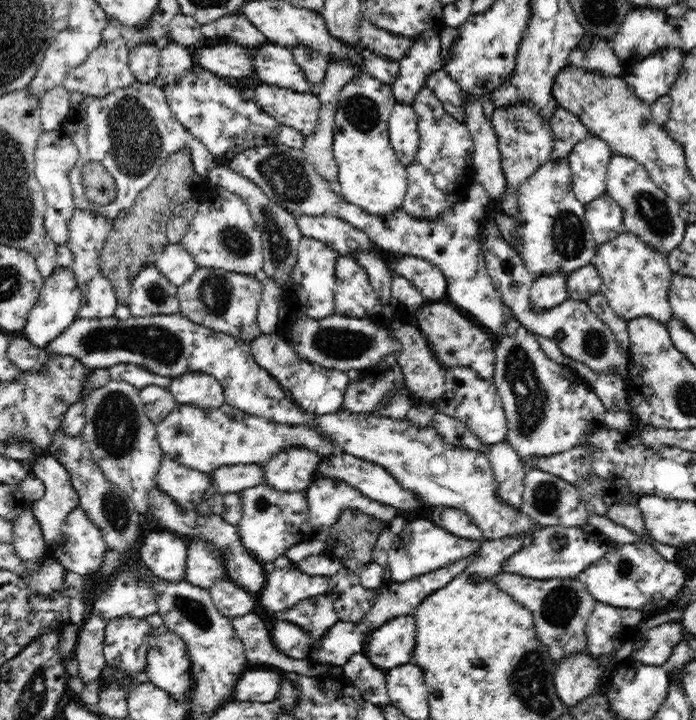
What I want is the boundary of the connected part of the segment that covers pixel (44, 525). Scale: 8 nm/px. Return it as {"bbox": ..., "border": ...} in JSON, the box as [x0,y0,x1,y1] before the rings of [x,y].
{"bbox":[28,453,79,547],"border":[[[45,453],[32,464],[32,474],[38,477],[45,486],[44,496],[28,504],[34,518],[38,521],[43,532],[45,544],[51,547],[60,540],[62,525],[67,514],[79,505],[79,496],[72,488],[69,472],[50,454]]]}

